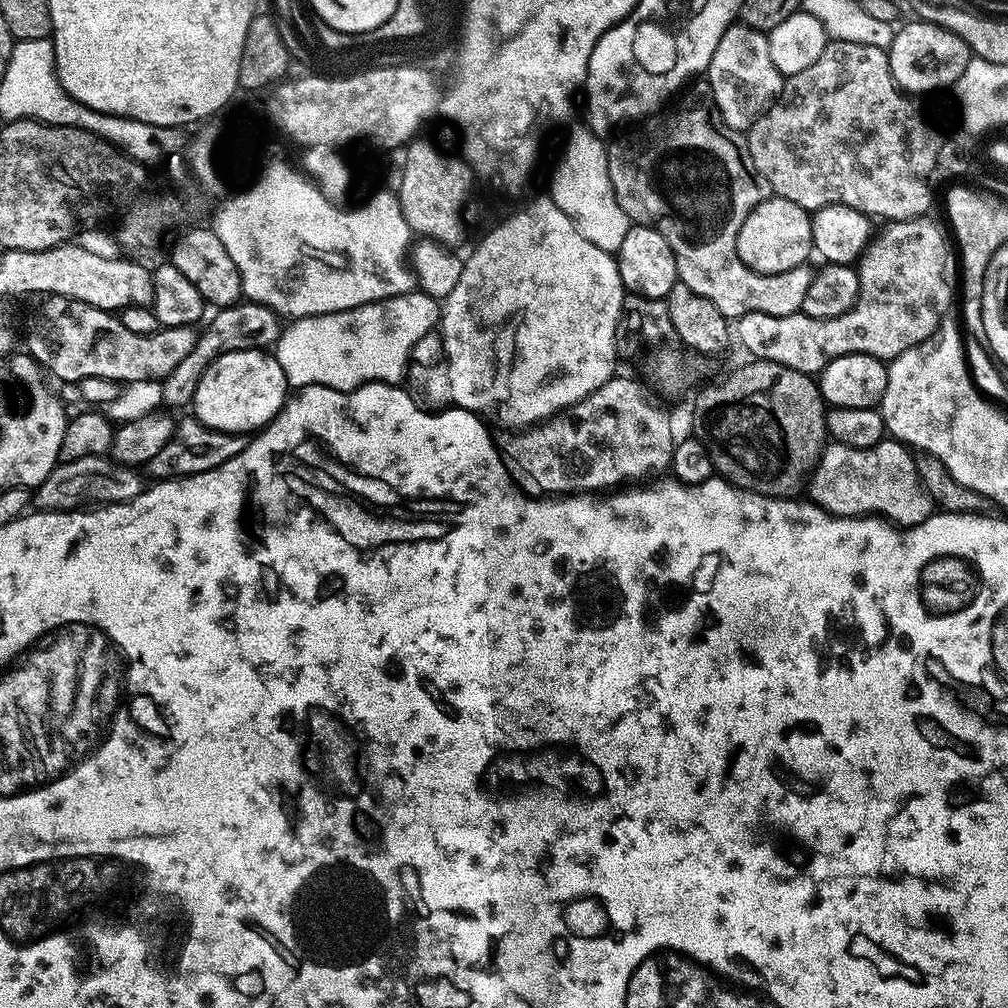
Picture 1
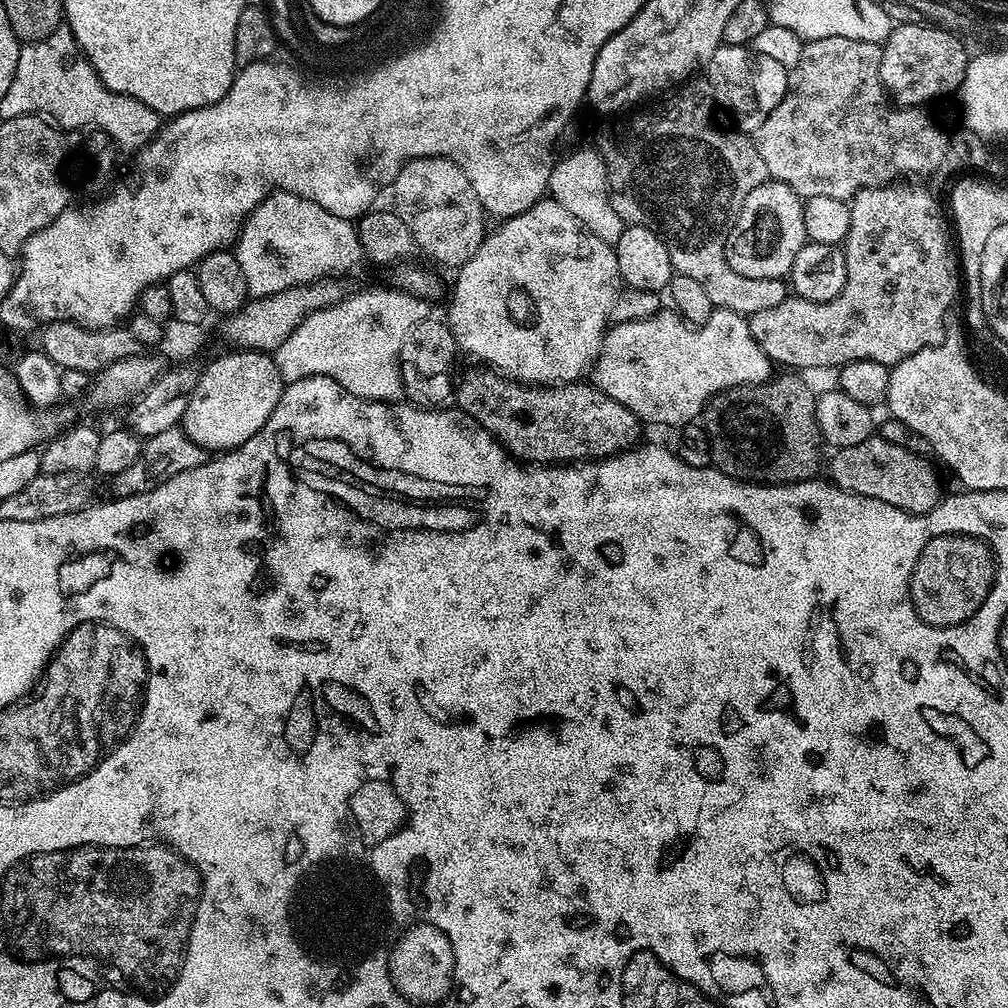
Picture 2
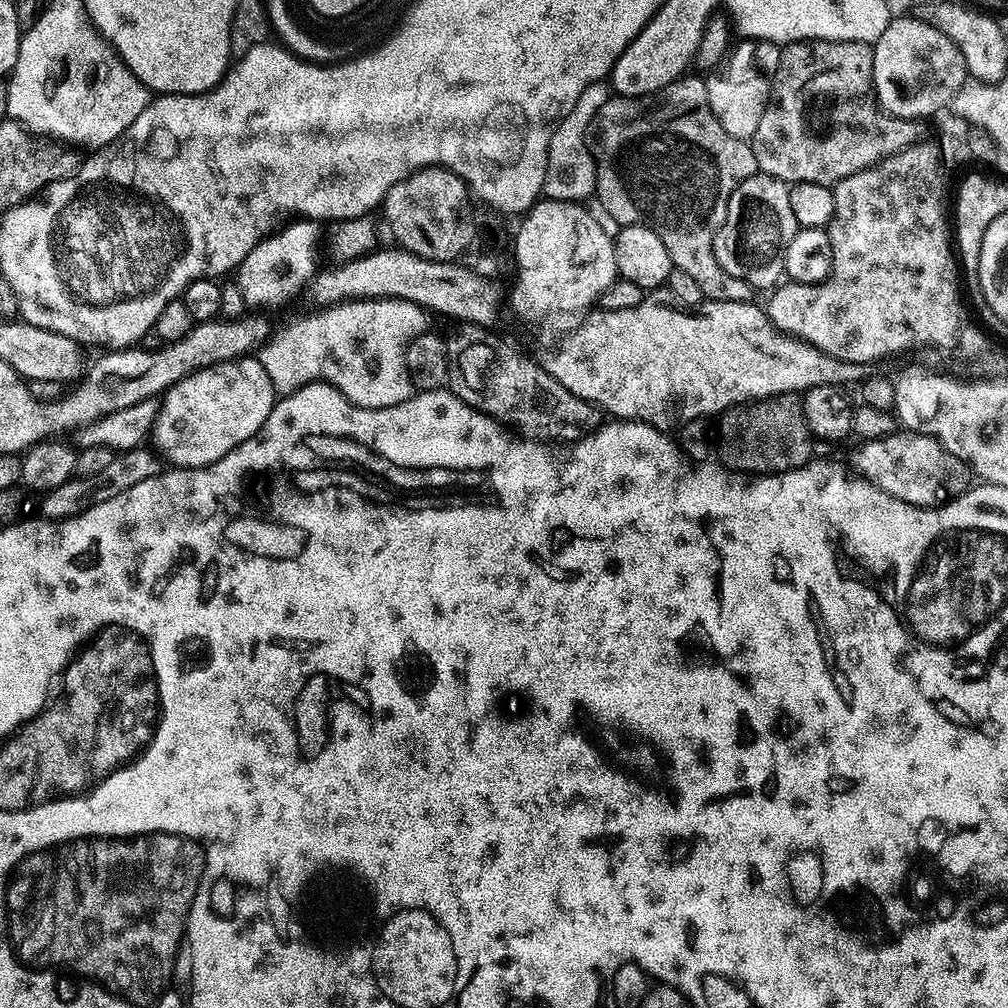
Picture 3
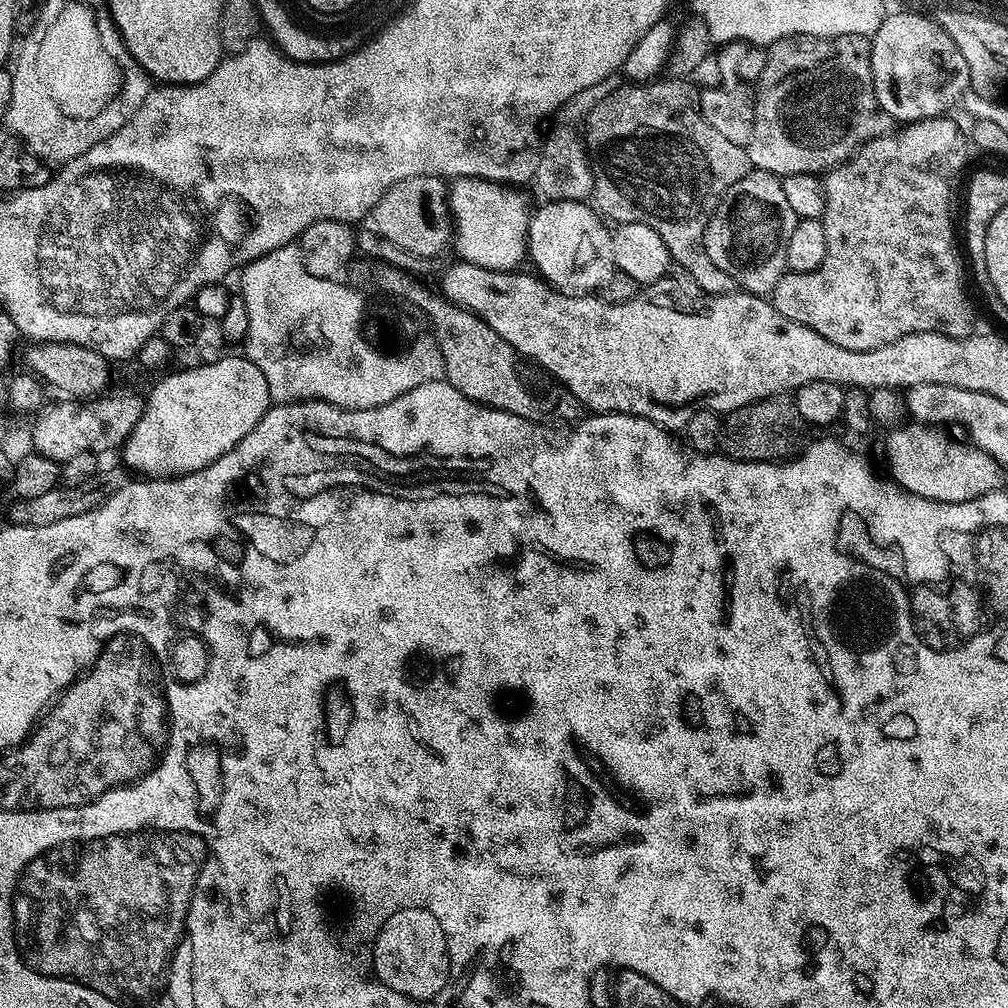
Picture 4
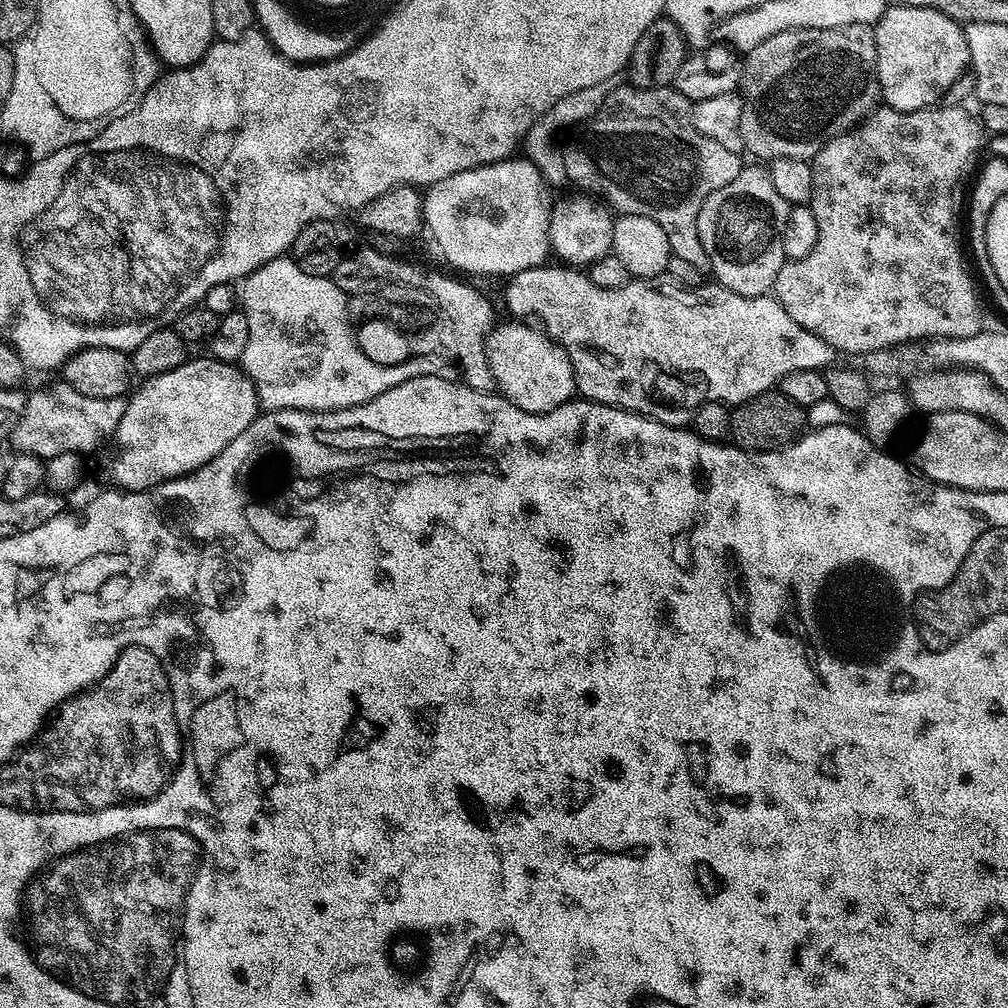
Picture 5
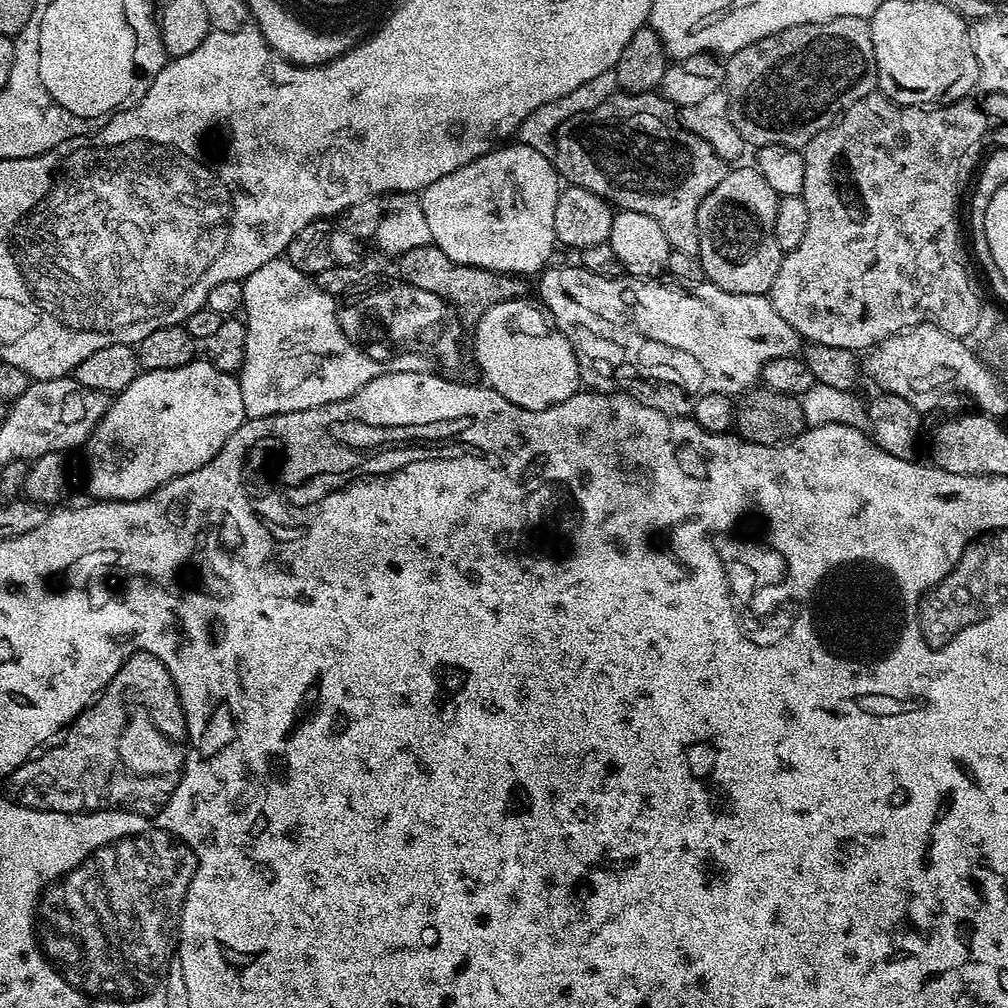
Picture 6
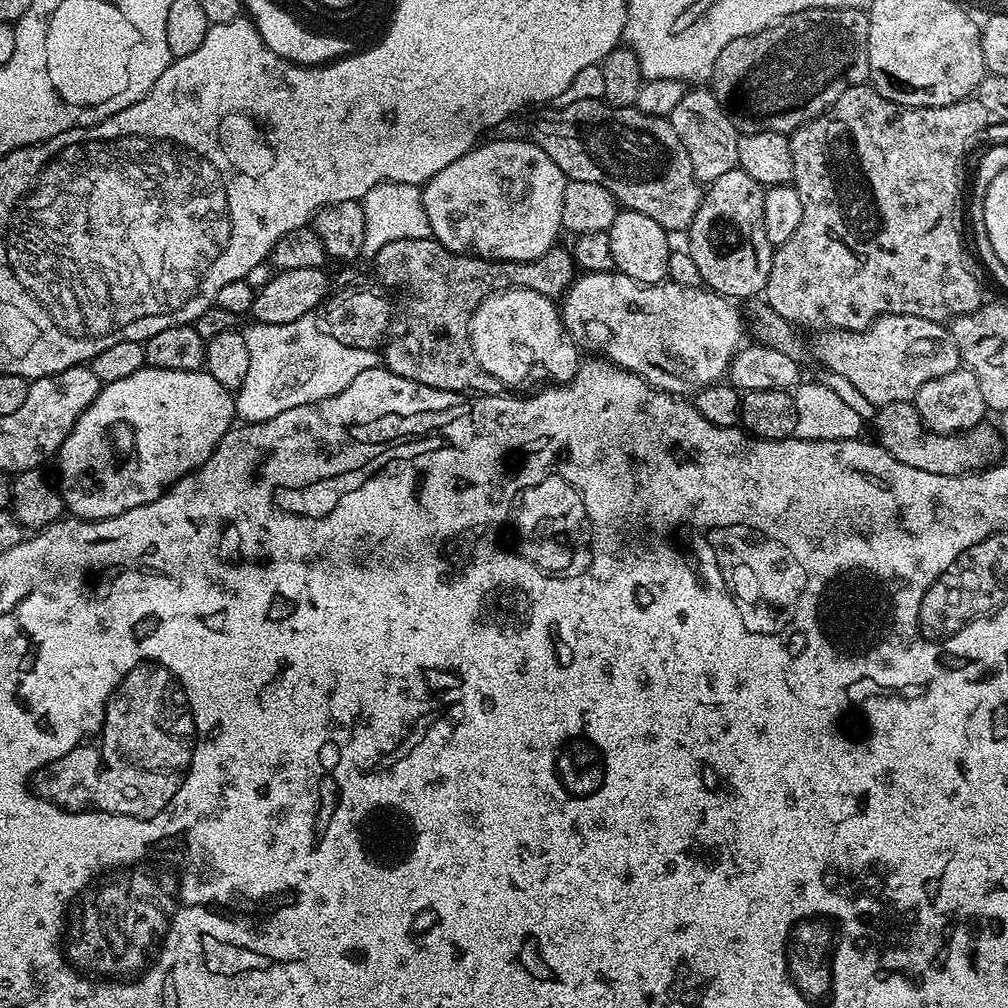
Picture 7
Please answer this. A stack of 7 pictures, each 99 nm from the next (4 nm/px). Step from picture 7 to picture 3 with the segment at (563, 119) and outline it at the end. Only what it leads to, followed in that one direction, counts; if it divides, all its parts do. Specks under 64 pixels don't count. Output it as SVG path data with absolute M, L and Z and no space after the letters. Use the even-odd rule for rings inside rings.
M685 74L661 92L650 96L613 95L598 110L590 129L592 157L596 160L596 189L600 194L599 207L610 214L616 223L645 224L658 238L672 259L672 267L686 270L702 289L704 300L749 302L754 290L742 278L726 274L714 254L716 231L726 222L728 203L746 178L757 175L754 150L747 139L739 140L722 128L710 108L705 77Z

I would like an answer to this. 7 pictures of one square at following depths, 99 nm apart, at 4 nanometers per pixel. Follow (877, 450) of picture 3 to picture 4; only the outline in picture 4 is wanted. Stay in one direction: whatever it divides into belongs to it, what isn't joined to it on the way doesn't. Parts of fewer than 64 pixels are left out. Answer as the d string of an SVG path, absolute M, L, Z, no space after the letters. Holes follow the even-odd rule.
M909 423L909 428L896 426L884 440L887 475L912 494L934 502L970 502L982 494L999 492L1005 487L1005 469L981 448L967 439L955 440L951 431L930 424Z

